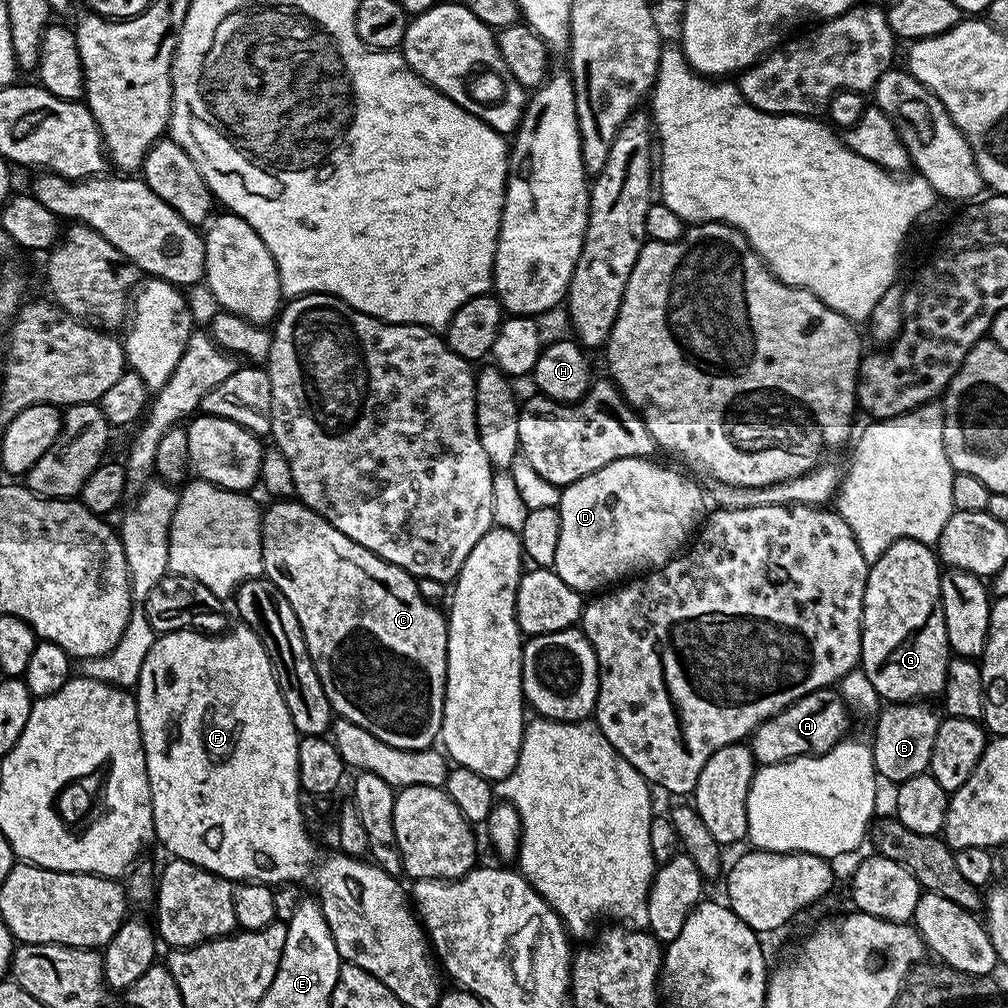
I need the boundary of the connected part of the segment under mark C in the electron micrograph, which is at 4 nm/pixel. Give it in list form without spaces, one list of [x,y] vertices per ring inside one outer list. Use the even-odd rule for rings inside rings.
[[[280,498],[272,502],[268,509],[265,507],[262,512],[260,530],[262,562],[264,563],[263,575],[270,582],[274,582],[274,586],[278,586],[278,590],[282,590],[282,594],[286,594],[286,602],[290,602],[290,606],[294,606],[294,614],[298,614],[302,634],[306,638],[308,653],[314,662],[318,678],[322,682],[322,690],[326,690],[326,698],[332,703],[333,713],[341,720],[349,720],[362,726],[362,730],[370,730],[370,734],[374,734],[374,738],[378,738],[382,742],[390,742],[390,746],[398,746],[402,750],[422,750],[433,747],[437,743],[440,727],[443,724],[444,687],[447,682],[448,621],[443,611],[440,613],[430,601],[424,600],[423,594],[420,593],[419,586],[421,587],[421,585],[418,583],[417,577],[378,558],[370,550],[358,546],[358,542],[346,538],[346,534],[342,534],[342,530],[338,530],[333,524],[326,522],[326,518],[322,518],[296,498]]]

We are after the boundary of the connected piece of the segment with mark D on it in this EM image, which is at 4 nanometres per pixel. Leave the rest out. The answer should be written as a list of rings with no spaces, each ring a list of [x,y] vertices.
[[[639,456],[615,460],[602,466],[602,470],[594,470],[594,474],[586,474],[586,478],[578,478],[578,482],[561,491],[558,507],[562,518],[562,534],[558,534],[554,571],[560,575],[562,582],[566,582],[566,586],[581,594],[599,593],[637,574],[663,568],[693,539],[706,516],[706,492],[694,481],[654,461]]]

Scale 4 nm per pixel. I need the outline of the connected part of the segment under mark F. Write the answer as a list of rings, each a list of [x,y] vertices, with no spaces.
[[[243,622],[237,625],[237,628],[230,629],[225,636],[207,636],[206,633],[194,632],[195,630],[157,635],[154,646],[150,646],[150,654],[146,654],[146,662],[142,662],[142,674],[136,683],[134,695],[152,795],[152,831],[155,839],[161,840],[165,850],[172,852],[168,854],[177,860],[185,860],[233,882],[288,886],[293,883],[291,880],[306,879],[316,864],[316,844],[312,841],[307,826],[304,825],[304,812],[300,809],[302,799],[298,778],[300,736],[290,718],[290,710],[282,698],[282,690],[276,681],[276,671],[272,669],[272,663],[266,654],[266,646],[262,646],[253,628],[249,628]]]

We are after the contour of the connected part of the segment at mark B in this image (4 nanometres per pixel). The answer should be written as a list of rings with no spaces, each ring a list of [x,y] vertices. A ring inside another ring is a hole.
[[[892,702],[879,709],[880,717],[876,720],[876,741],[871,741],[872,760],[876,764],[876,771],[881,777],[893,780],[893,785],[898,786],[903,780],[915,776],[922,776],[928,772],[930,750],[934,750],[934,734],[938,734],[942,716],[935,712],[928,702]]]

